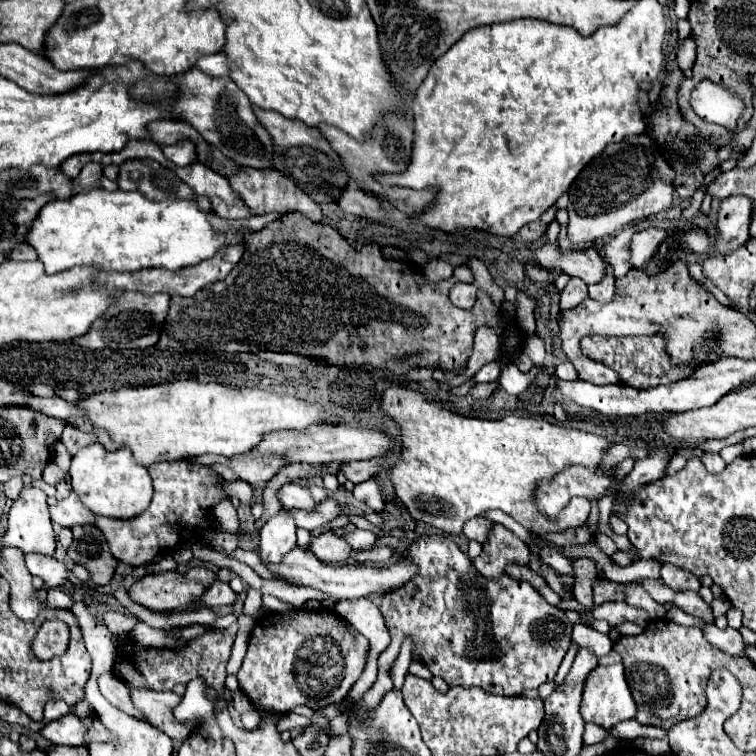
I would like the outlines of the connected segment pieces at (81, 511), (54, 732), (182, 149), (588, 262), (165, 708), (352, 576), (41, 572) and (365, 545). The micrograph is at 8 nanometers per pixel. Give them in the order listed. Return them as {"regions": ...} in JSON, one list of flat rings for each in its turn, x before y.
{"regions":[[[71,490,71,494,51,506,51,520,59,526,75,526,75,524,93,524,93,514,85,508,83,502,79,502,77,494]],[[67,714,67,716,61,716,53,722,47,722,41,730,41,736,47,738,51,744,87,746,87,742,85,742,87,732,89,732,89,726,81,718]],[[177,142,173,146,161,146,161,150,177,166,187,166,187,164,197,162,197,152,191,142]],[[557,220,549,224,545,242,537,248,533,248,533,258,541,268,547,270,559,270,569,276,577,276,587,284,595,284,603,278,605,266,603,260,599,258,597,250,589,248,587,250,561,250,557,246,557,236,559,236,559,224]],[[129,686,129,692,135,710,139,710,153,728,161,730,171,740,181,742,195,730,193,724,187,726,173,718,173,708,179,704,179,696,175,692,153,692,135,686]],[[299,546,293,548,277,566,271,566,271,562,265,562,265,560,263,560,263,566,271,574,281,576,283,582,293,586,311,586,327,594,329,600,321,602,323,608,335,608,335,602,339,600,359,600,371,594,383,596,389,590,397,590,397,586,403,586,405,582,409,582,409,578,413,578,413,574,417,574,417,564,407,556,401,556,389,568,371,568,363,564,325,564,313,552,307,552]],[[25,554,25,566,33,576,41,576,47,586,59,586,67,580,67,566,51,556,43,554]],[[355,530,355,532,345,532,341,534,341,538,345,538,345,542,353,548,353,550,369,550,377,544,377,534,371,530]]]}

